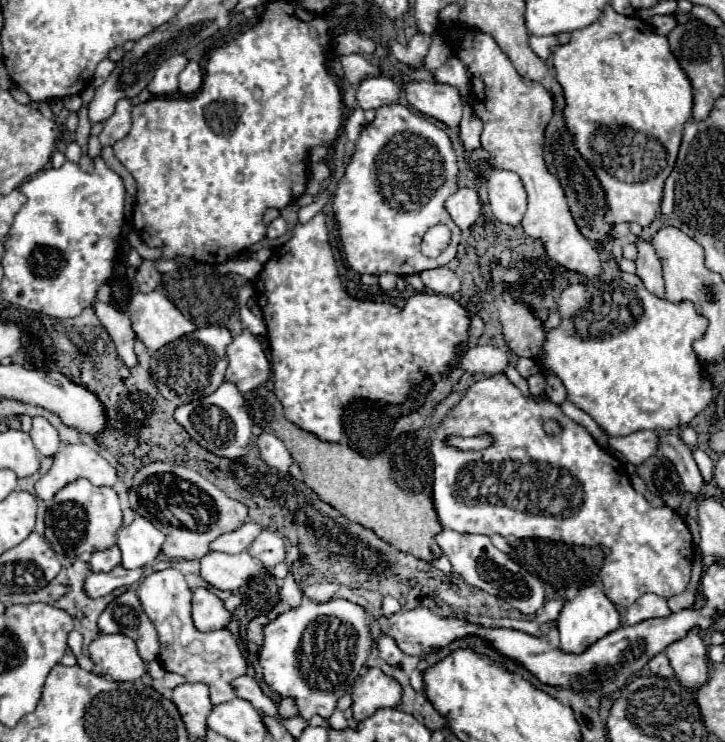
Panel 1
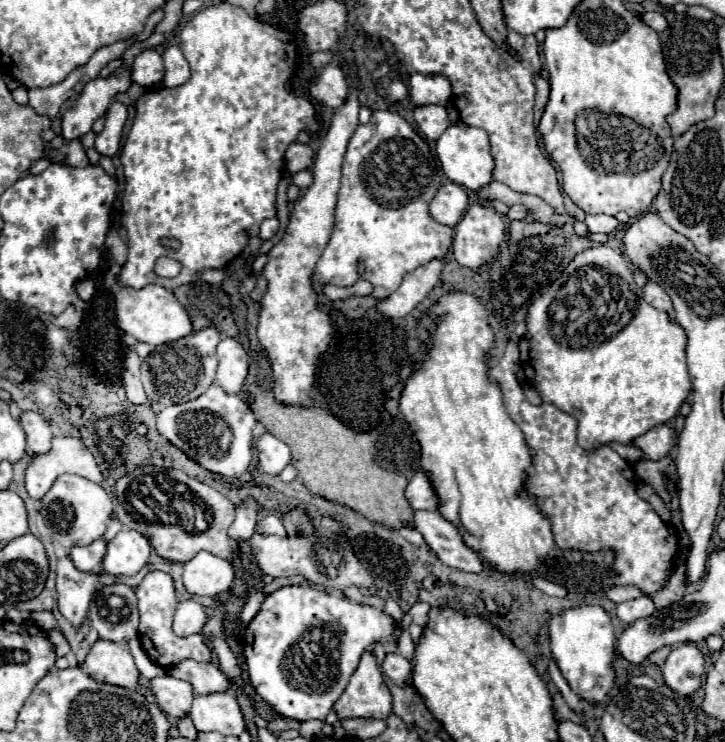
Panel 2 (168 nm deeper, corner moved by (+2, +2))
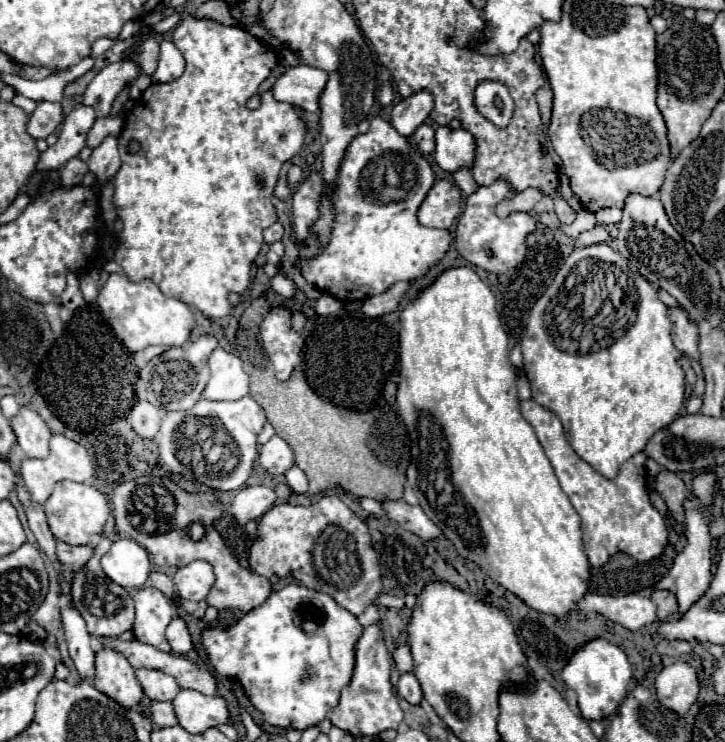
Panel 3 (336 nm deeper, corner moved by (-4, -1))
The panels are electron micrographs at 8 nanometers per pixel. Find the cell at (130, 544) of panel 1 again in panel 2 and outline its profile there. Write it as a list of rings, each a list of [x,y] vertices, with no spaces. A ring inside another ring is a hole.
[[[124,529],[108,543],[102,561],[102,573],[112,577],[136,575],[148,563],[148,557],[150,557],[148,539],[134,529]]]

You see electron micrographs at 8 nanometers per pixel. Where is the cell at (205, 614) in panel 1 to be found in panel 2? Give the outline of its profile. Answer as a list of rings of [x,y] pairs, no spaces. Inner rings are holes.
[[[180,601],[176,615],[174,615],[174,623],[172,623],[172,631],[180,637],[188,637],[194,633],[200,633],[202,627],[206,625],[208,615],[204,611],[202,605],[198,605],[196,601]]]

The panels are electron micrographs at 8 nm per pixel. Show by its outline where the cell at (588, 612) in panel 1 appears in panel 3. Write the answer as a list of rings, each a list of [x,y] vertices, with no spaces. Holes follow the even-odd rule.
[[[594,638],[584,642],[562,668],[562,680],[578,696],[578,706],[584,720],[602,720],[616,712],[618,704],[626,698],[632,670],[626,654],[606,638]]]

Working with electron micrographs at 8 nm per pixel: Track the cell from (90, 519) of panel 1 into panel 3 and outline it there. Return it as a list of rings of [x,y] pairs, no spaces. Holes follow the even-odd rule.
[[[62,480],[56,484],[52,496],[46,500],[44,512],[48,518],[50,532],[56,536],[56,540],[62,540],[70,546],[82,546],[82,544],[90,544],[94,534],[102,534],[102,528],[110,516],[110,504],[106,494],[102,494],[94,486]]]

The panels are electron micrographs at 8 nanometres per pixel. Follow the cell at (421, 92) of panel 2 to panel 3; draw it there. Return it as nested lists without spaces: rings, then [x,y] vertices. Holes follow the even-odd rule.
[[[418,90],[416,94],[404,98],[394,106],[390,122],[402,136],[408,138],[424,120],[428,120],[432,110],[434,110],[434,96],[428,90]]]

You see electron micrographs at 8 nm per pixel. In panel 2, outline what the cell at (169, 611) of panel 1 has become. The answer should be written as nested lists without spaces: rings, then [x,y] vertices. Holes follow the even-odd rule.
[[[152,571],[144,577],[144,581],[136,587],[136,597],[138,597],[138,613],[140,613],[140,625],[138,625],[138,633],[140,633],[140,643],[144,647],[144,651],[148,653],[148,657],[168,669],[176,663],[180,663],[182,659],[194,659],[194,661],[210,661],[212,653],[206,645],[206,637],[202,635],[190,635],[190,637],[178,637],[172,633],[172,617],[176,611],[176,593],[174,593],[174,583],[172,577],[164,571]]]

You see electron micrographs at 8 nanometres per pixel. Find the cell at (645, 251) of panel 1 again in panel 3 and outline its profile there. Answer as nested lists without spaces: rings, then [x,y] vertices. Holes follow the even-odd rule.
[[[668,306],[668,318],[672,322],[674,346],[688,358],[698,358],[698,332],[690,324],[686,312],[680,306]]]

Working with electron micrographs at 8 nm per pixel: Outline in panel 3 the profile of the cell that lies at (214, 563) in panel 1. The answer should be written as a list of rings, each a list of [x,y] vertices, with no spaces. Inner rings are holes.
[[[196,560],[188,566],[182,566],[174,574],[174,584],[182,600],[196,600],[196,602],[204,600],[214,582],[216,582],[214,568],[206,560]]]

